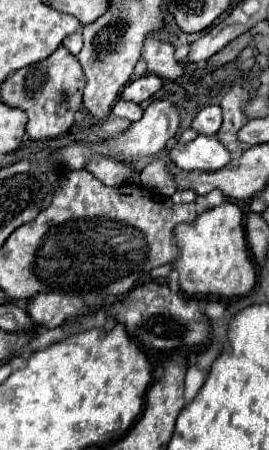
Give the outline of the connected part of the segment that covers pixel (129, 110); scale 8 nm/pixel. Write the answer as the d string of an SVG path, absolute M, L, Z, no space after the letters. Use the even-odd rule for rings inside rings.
M119 100L119 102L115 104L115 108L113 108L113 114L119 116L119 118L127 118L127 120L131 120L131 122L137 122L137 120L141 120L141 116L143 116L143 108L141 108L139 104L135 104L135 102Z

